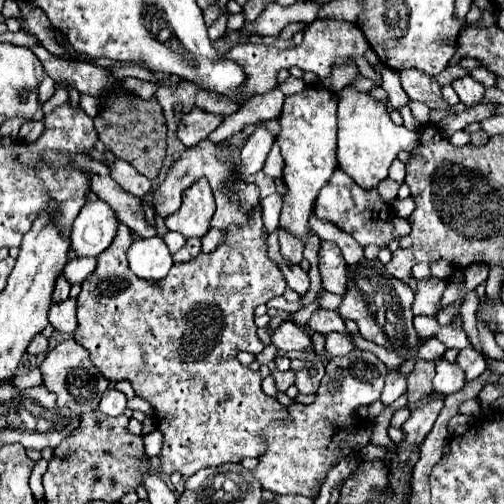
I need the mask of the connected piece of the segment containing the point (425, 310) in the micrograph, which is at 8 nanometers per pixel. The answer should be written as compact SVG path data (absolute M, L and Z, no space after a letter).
M430 278L430 280L422 280L418 282L418 292L416 292L416 300L412 306L414 316L436 316L440 306L438 300L442 296L442 292L446 290L446 282L438 280L438 278Z

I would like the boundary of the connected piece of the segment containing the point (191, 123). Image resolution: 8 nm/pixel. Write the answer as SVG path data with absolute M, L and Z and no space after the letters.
M192 108L192 112L188 112L180 124L178 124L178 138L184 146L192 148L196 146L198 142L206 140L206 136L218 128L218 124L222 122L224 118L222 116L216 116L216 114L208 114L208 112L202 112L200 108Z

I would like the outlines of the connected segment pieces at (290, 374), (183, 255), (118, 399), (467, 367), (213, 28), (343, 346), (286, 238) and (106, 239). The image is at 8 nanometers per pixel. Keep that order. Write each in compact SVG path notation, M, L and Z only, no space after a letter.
M276 370L276 372L272 372L272 378L276 380L278 390L280 390L280 392L286 392L286 390L294 384L296 372L294 372L294 370L288 370L288 372L280 372L280 370Z
M190 238L190 240L186 240L184 248L180 248L176 254L172 254L172 258L174 258L174 262L186 262L186 260L196 258L198 254L200 254L200 240Z
M108 388L102 396L98 410L108 416L120 416L126 410L126 396L122 392L118 392L116 388Z
M474 348L460 350L456 362L466 372L466 380L474 380L474 378L478 378L486 370L486 358L480 352L476 352Z
M222 14L208 29L208 36L211 41L215 41L223 36L226 31L228 14Z
M328 332L326 334L326 350L328 350L328 358L334 356L344 356L348 354L352 348L356 348L348 336L342 336L338 332Z
M278 230L280 236L280 252L284 256L284 260L288 264L300 264L302 258L302 250L304 246L300 246L300 242L296 242L296 238L292 238L292 234L284 234L284 230Z
M100 200L82 206L78 218L72 226L72 250L78 258L96 258L104 252L116 236L116 214L112 208Z

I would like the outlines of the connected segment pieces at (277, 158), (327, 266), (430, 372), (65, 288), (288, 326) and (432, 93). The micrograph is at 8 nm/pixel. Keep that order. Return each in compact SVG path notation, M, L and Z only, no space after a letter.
M274 142L270 154L268 154L266 162L264 162L262 172L272 176L272 178L280 178L282 176L282 166L284 166L284 162L282 162L282 154L280 154L280 146Z
M324 242L324 246L320 248L320 274L322 274L322 282L324 288L332 294L344 296L346 294L346 284L348 284L348 276L346 276L346 262L342 258L342 252L336 244L332 242Z
M420 360L408 378L408 402L416 402L426 394L430 394L434 390L432 378L434 378L434 362Z
M60 276L58 282L56 282L56 288L54 288L52 300L54 300L54 302L62 302L62 300L68 298L68 292L70 292L70 284L68 284L68 280L66 280L64 276Z
M286 320L272 334L272 344L282 352L306 352L312 346L310 336L292 320Z
M406 70L406 72L400 72L400 80L402 80L402 88L410 96L410 100L424 102L432 110L448 110L450 108L442 98L436 78L424 74L420 70Z

